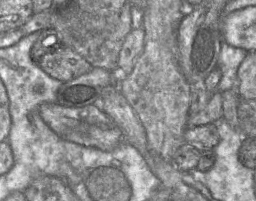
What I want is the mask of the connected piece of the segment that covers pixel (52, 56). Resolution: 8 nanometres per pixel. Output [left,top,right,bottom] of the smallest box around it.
[38,45,93,83]

